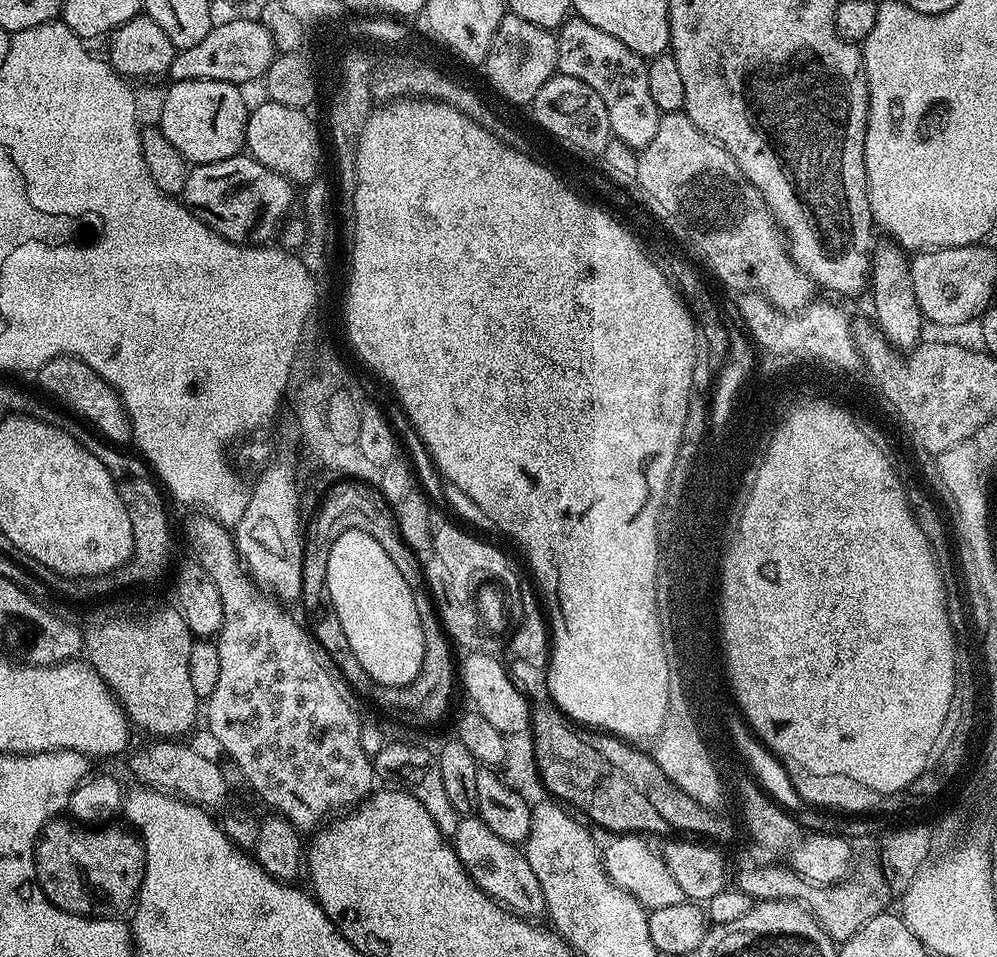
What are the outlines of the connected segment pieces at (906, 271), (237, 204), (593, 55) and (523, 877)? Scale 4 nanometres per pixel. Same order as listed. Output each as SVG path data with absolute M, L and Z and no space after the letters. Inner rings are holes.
M877 243L873 247L870 261L870 293L872 292L872 308L876 311L874 322L897 349L908 350L921 339L920 324L922 325L918 298L914 298L914 278L910 278L912 262L909 253L899 244L887 243Z
M251 155L231 156L222 162L197 164L186 178L186 186L182 193L182 202L210 230L214 230L222 238L235 244L263 245L277 233L278 225L289 215L288 207L292 204L293 185L283 180L277 172L271 172L266 166L252 159Z
M577 15L565 20L555 37L559 75L586 82L586 86L590 86L590 90L606 102L606 114L610 114L615 139L637 150L645 148L650 138L654 138L662 115L658 106L654 106L654 97L650 95L650 85L646 82L648 66L645 57L630 50L630 46L625 46L623 42L618 42L618 38L606 34L606 30L590 26L590 22Z
M465 815L458 822L456 833L451 836L450 843L456 849L458 858L462 862L462 866L470 874L470 878L484 893L492 900L497 900L503 904L510 912L515 912L525 918L536 918L536 916L545 911L544 895L542 894L542 886L538 886L538 878L534 875L534 870L530 870L530 862L525 858L523 851L517 845L506 842L506 838L498 838L498 834L494 834L494 830L490 830L490 826L486 826L486 822L482 822L479 815Z

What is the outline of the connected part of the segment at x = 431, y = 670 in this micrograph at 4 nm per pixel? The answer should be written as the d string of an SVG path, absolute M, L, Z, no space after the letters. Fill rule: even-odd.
M368 516L368 528L372 528L372 524L376 524L373 538L383 543L386 554L390 554L390 562L394 562L394 566L400 568L402 576L408 576L406 586L412 584L410 590L414 594L414 606L420 615L422 634L424 635L424 668L416 675L414 682L401 688L391 688L385 684L376 684L374 678L370 678L370 674L366 674L366 670L362 670L358 658L354 658L354 650L350 650L350 646L346 642L340 624L324 624L324 628L320 628L320 637L316 639L316 643L320 651L325 656L330 657L336 666L337 673L349 689L357 688L363 695L362 697L368 700L376 696L376 699L371 703L377 709L404 708L404 712L412 712L412 716L416 716L416 720L423 720L426 726L433 726L443 718L444 711L447 710L448 703L452 700L452 684L454 688L458 680L454 660L452 664L452 652L448 649L450 646L449 635L445 632L438 613L428 612L428 605L434 601L426 587L421 557L415 556L410 550L410 546L404 544L404 539L400 536L399 530L396 529L396 524L388 524L388 520L380 520L380 516L376 516L376 520L372 520L372 516Z

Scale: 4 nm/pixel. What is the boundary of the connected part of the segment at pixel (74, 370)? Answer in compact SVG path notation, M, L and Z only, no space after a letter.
M59 356L46 362L35 373L34 379L46 391L53 392L62 403L69 404L77 412L73 413L93 433L103 437L109 445L121 446L120 444L129 443L132 440L132 420L128 417L120 396L97 372L90 370L90 366L86 366L86 362L82 362L77 356Z

